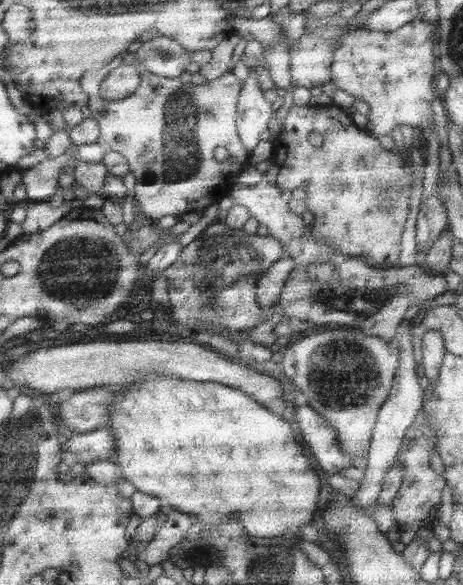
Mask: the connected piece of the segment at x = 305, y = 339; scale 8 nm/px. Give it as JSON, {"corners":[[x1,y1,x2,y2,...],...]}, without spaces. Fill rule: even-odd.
{"corners":[[346,328,316,329,292,339,291,343,284,347,280,363,284,376,301,395,301,401,316,410,316,414,320,414,320,418,324,418,324,422,328,422,328,426,337,432,341,451,349,456,350,464,363,464,378,411,385,398,388,398,395,381,399,365,399,350,395,342,384,342,375,335,363,335,359,331]]}

